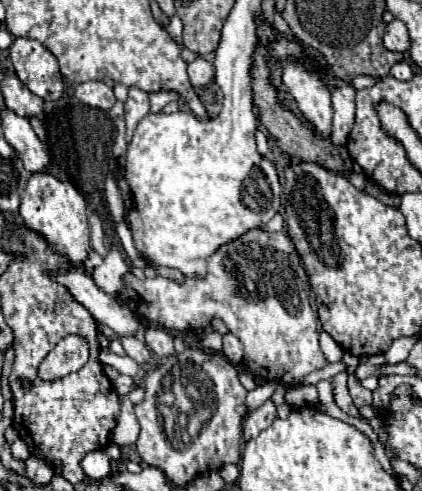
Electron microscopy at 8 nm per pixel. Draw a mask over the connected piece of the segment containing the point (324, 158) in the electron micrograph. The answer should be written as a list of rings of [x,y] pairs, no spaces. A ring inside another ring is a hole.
[[[259,43],[253,51],[253,65],[251,65],[251,91],[253,91],[253,105],[259,109],[259,119],[265,125],[265,129],[269,131],[269,135],[277,141],[277,147],[289,155],[291,161],[307,161],[307,163],[317,163],[333,173],[349,173],[349,169],[345,167],[345,159],[349,159],[349,153],[345,147],[333,145],[333,141],[329,137],[321,137],[313,131],[313,127],[305,125],[291,109],[287,109],[279,97],[277,97],[277,89],[273,87],[271,79],[269,79],[269,67],[265,61],[267,55],[267,47],[265,43]]]

